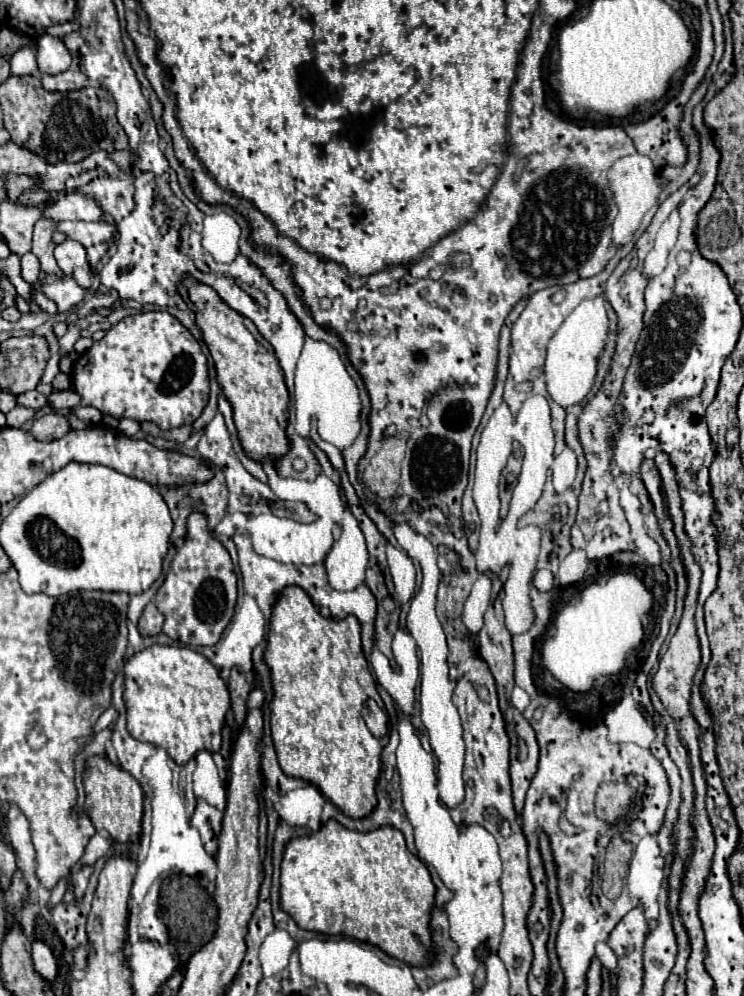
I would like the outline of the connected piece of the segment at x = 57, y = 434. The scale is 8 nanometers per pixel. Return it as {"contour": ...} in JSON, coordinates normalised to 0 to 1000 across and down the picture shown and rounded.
{"contour":[[[66,414],[50,420],[42,428],[42,434],[50,442],[71,442],[71,440],[85,440],[95,432],[93,420],[82,414]]]}

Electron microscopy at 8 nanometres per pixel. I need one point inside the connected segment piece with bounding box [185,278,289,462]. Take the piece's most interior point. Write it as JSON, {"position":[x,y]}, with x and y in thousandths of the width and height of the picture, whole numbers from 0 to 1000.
{"position":[339,382]}

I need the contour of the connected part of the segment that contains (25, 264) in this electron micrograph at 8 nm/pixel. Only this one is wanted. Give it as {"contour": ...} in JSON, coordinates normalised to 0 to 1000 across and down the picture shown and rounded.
{"contour":[[[36,253],[28,257],[28,279],[39,285],[52,281],[52,261],[44,253]]]}

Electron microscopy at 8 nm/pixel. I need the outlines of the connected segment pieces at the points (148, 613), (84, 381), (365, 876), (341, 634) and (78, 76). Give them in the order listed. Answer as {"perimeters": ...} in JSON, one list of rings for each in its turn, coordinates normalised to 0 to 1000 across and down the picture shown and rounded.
{"perimeters":[[[[198,606],[190,620],[187,620],[190,639],[211,639],[211,637],[216,637],[219,624],[222,624],[219,616],[206,606]]],[[[224,311],[168,317],[157,327],[152,327],[141,335],[141,339],[125,343],[125,347],[109,355],[109,359],[98,367],[95,380],[103,396],[109,396],[112,408],[128,408],[138,416],[155,420],[179,420],[187,424],[203,422],[219,432],[262,424],[281,402],[278,357],[273,355],[259,335]]],[[[442,823],[421,839],[394,841],[383,851],[378,865],[378,912],[407,934],[496,946],[550,970],[579,970],[585,964],[579,950],[585,898],[587,892],[574,869],[547,853],[542,837],[526,829],[488,837]]],[[[388,588],[380,592],[372,608],[367,610],[356,665],[364,671],[370,693],[362,709],[362,727],[378,773],[386,779],[415,783],[434,795],[442,805],[448,805],[469,821],[491,821],[493,817],[499,817],[499,813],[504,813],[507,809],[504,791],[515,773],[512,755],[523,741],[504,741],[488,723],[488,711],[493,709],[493,703],[501,701],[509,709],[515,709],[515,703],[507,697],[504,683],[496,675],[496,667],[485,651],[483,622],[472,618],[461,622],[440,622],[421,608],[410,592]]],[[[87,70],[77,76],[69,76],[69,74],[55,74],[55,82],[58,82],[58,88],[60,90],[69,90],[69,92],[93,92],[93,90],[109,90],[114,86],[120,86],[120,80],[114,76],[114,72],[109,70]]]]}

